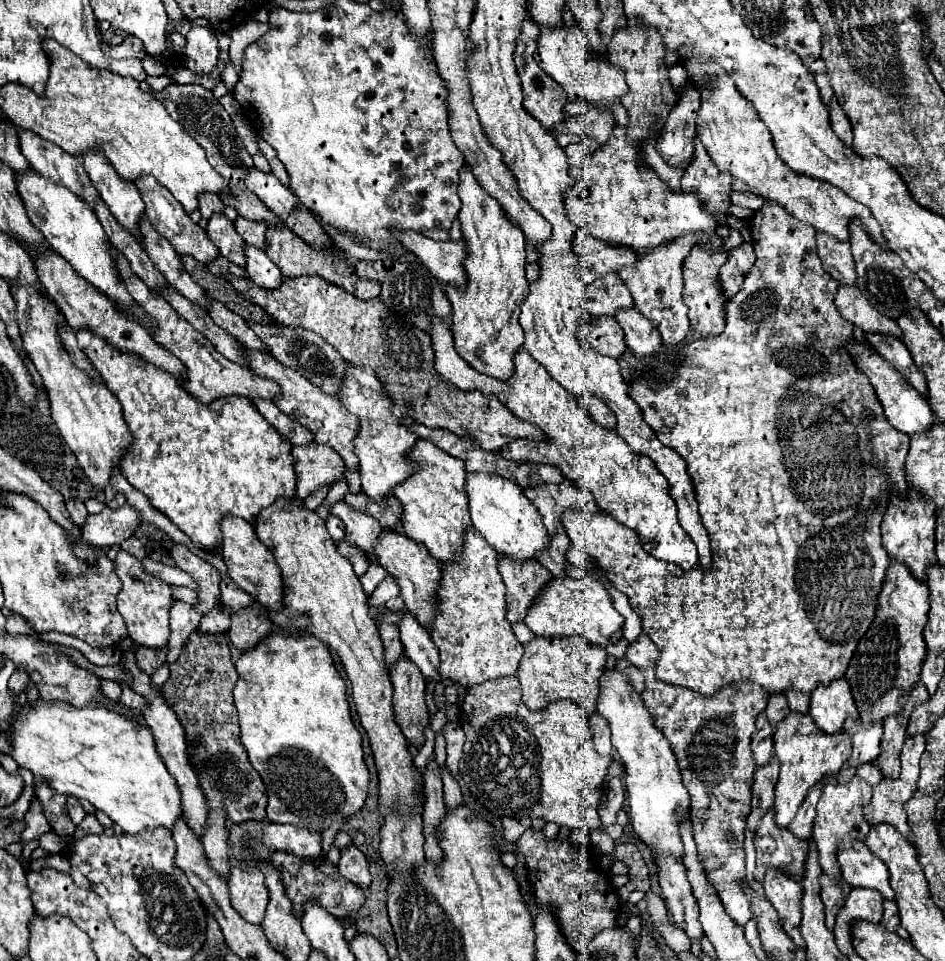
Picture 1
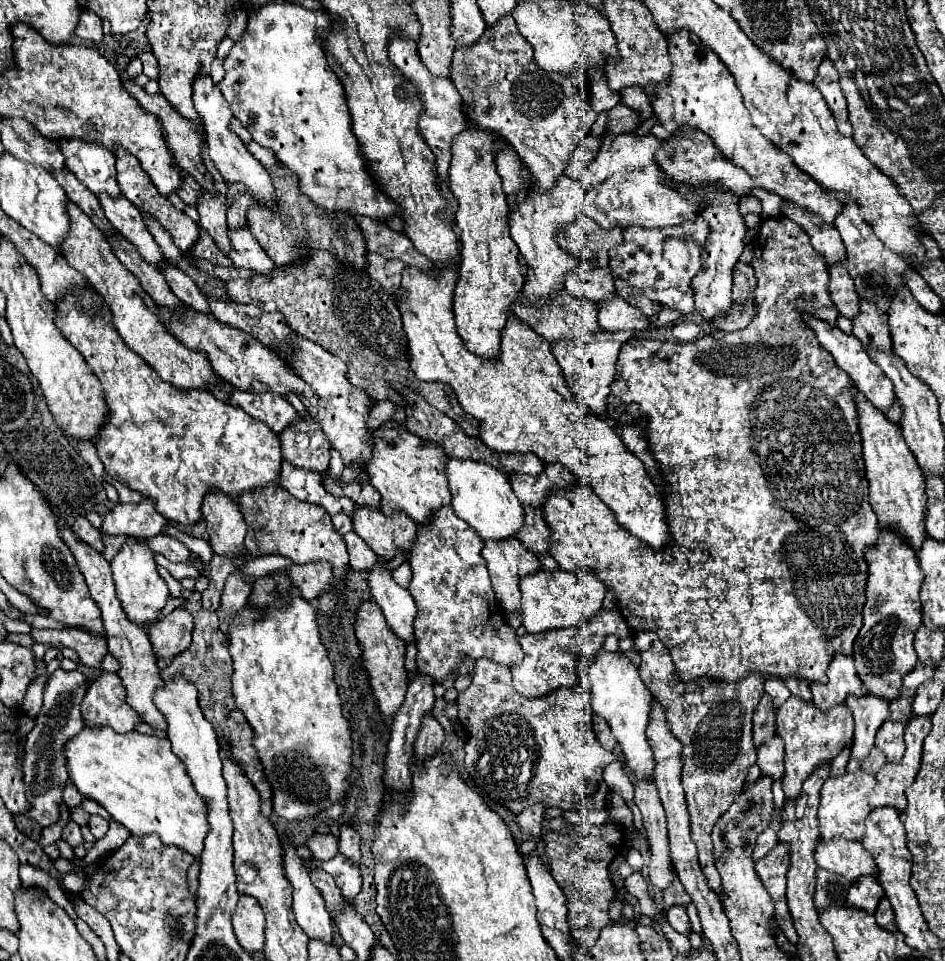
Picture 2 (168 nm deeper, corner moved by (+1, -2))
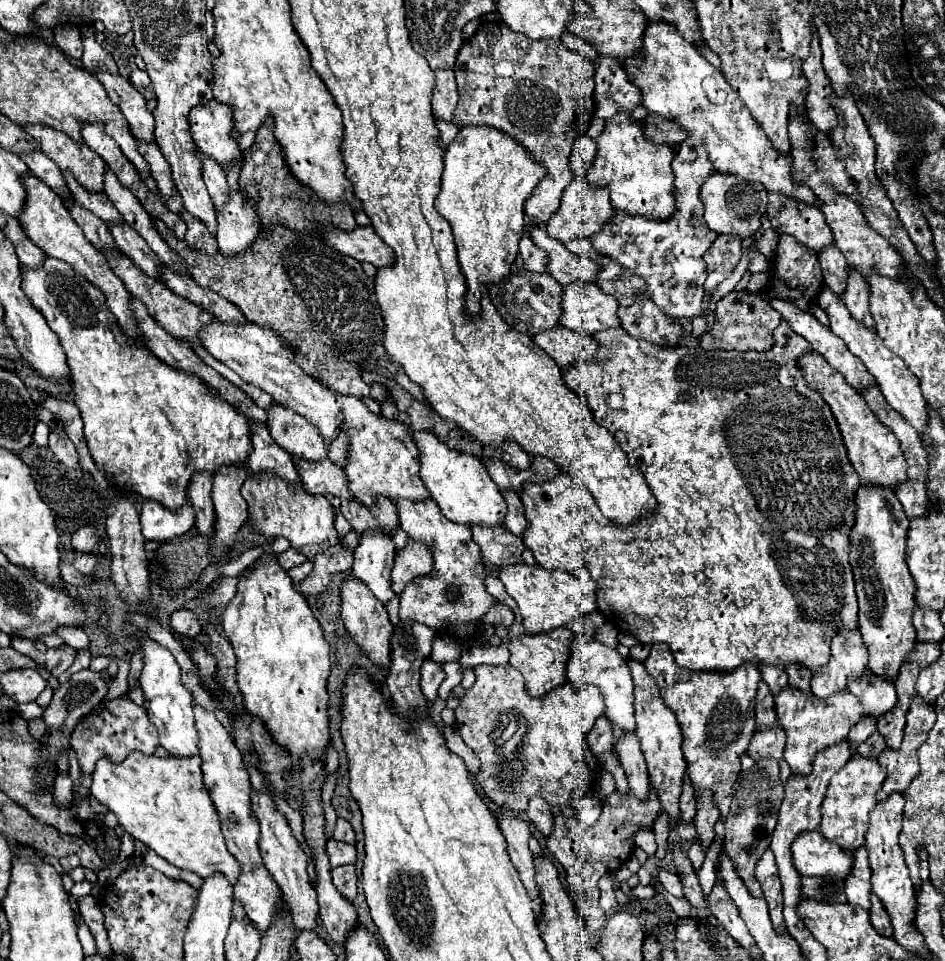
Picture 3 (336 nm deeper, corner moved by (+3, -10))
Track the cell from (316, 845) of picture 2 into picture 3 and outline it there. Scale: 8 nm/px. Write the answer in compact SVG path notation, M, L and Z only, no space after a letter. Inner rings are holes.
M328 840L326 842L326 854L330 858L330 866L342 866L342 864L354 864L356 862L356 848L348 846L344 842L336 842L336 840Z

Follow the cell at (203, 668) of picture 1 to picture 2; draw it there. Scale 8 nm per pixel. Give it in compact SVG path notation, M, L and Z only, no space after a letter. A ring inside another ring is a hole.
M158 566L158 572L160 576L166 580L168 588L170 588L170 594L172 596L184 596L186 602L184 602L184 608L188 608L194 616L194 632L192 632L192 644L178 656L172 660L172 664L168 668L162 670L162 678L168 680L174 672L182 672L188 680L194 682L194 686L198 688L198 694L200 694L200 708L206 716L206 720L214 726L216 734L218 736L226 736L226 740L230 742L232 746L232 756L234 756L234 762L244 770L244 774L248 776L248 780L256 786L256 790L260 792L260 800L262 800L262 814L266 818L272 816L272 788L264 776L264 770L262 770L262 762L258 760L258 766L256 766L256 748L252 744L254 740L254 730L252 726L248 724L246 716L242 714L242 710L236 706L234 702L234 694L232 694L232 658L228 654L228 638L226 634L220 630L218 626L218 614L214 610L204 610L202 608L202 600L200 600L200 594L194 594L192 590L184 590L180 586L178 580L174 580L166 568Z

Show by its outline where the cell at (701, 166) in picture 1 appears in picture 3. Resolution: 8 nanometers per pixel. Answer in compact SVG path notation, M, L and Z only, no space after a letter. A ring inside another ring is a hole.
M718 234L712 248L702 256L708 268L708 278L704 282L704 292L708 298L732 274L740 256L742 256L742 240L738 236Z

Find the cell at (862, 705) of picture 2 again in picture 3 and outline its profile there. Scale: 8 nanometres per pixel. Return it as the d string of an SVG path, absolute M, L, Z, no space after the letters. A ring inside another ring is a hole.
M864 672L862 680L848 682L848 690L860 700L864 706L864 714L878 720L896 704L894 684L884 684L884 680L876 680L876 676L868 676Z

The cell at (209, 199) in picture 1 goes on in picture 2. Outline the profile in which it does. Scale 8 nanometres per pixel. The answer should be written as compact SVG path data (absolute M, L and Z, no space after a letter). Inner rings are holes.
M182 174L182 184L178 186L178 192L176 192L184 204L196 204L198 196L200 196L200 186L196 184L196 180L190 176L190 174Z

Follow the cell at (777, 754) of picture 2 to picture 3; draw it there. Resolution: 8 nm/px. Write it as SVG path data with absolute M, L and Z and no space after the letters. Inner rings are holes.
M780 724L762 726L762 728L756 728L756 736L752 738L748 754L756 762L760 762L760 760L780 762L782 754L784 754L784 744L786 744L786 736L784 736L784 730L780 728Z

